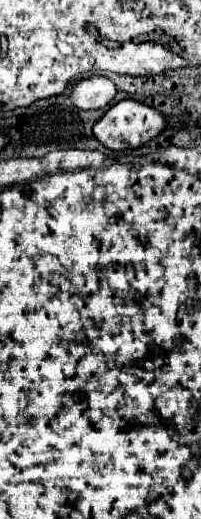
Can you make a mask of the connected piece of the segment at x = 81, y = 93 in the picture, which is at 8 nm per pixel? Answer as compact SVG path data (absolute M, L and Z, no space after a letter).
M101 75L81 79L71 93L75 107L79 109L101 109L109 105L115 99L115 95L117 95L115 83Z

